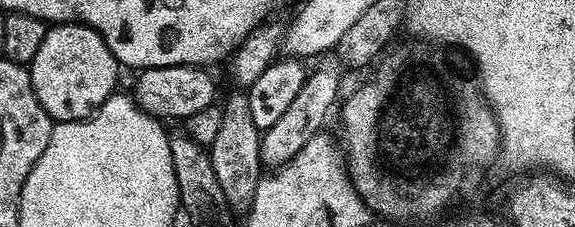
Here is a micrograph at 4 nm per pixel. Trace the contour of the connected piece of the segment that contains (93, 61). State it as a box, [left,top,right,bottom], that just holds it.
[29,36,121,123]

